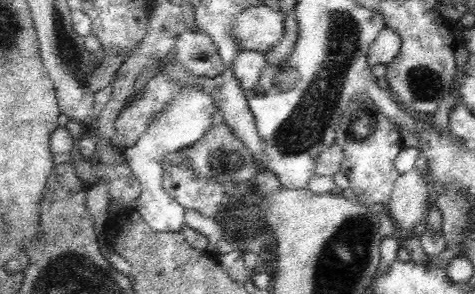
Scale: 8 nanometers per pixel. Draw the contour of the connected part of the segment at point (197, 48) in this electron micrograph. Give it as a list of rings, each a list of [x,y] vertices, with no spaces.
[[[185,30],[185,33],[179,34],[174,51],[173,59],[182,65],[186,73],[215,78],[225,71],[218,47],[207,33]]]

